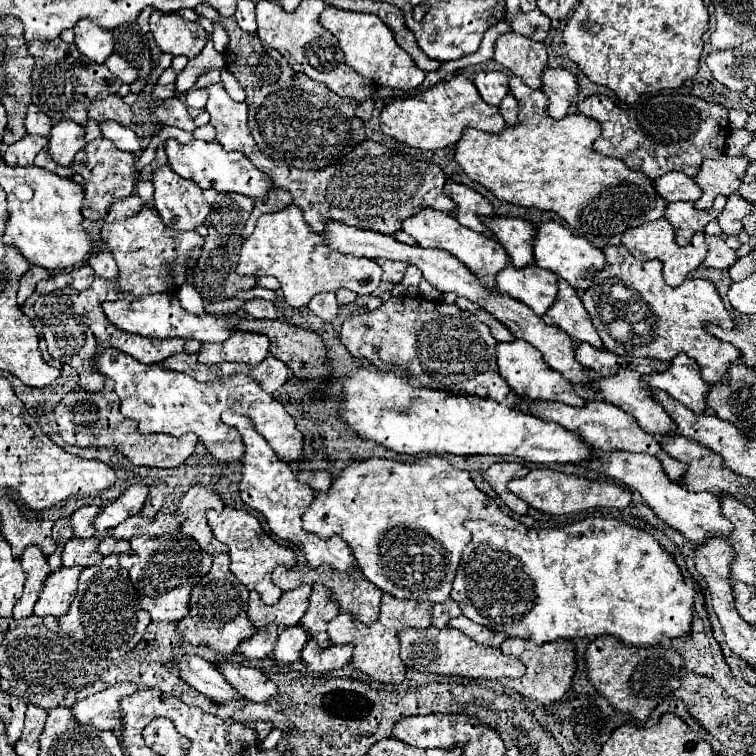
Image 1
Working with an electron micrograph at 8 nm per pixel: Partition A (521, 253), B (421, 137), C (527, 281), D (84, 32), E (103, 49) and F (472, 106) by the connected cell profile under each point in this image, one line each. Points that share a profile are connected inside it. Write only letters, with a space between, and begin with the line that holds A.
A
B F
C
D E

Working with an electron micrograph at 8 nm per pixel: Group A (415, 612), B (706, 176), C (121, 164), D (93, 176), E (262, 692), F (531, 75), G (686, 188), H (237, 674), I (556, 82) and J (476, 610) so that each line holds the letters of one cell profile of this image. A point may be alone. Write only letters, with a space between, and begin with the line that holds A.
A
B
C D
E H
F
G
I
J

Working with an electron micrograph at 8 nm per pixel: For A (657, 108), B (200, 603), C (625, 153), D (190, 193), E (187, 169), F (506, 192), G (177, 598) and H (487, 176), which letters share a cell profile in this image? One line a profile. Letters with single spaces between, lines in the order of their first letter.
A C
B
D
E
F H
G

